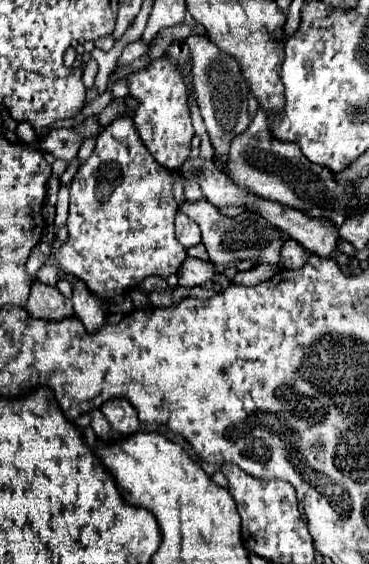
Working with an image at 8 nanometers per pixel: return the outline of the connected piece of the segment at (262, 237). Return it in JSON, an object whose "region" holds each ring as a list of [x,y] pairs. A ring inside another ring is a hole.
{"region":[[[205,198],[199,200],[199,204],[191,204],[191,202],[183,202],[179,208],[183,214],[187,214],[193,222],[197,222],[197,226],[201,228],[203,234],[203,244],[209,252],[209,260],[213,264],[221,264],[221,266],[229,266],[237,260],[253,260],[259,264],[271,264],[277,266],[281,260],[281,248],[283,248],[283,238],[281,238],[281,230],[271,226],[261,214],[257,212],[245,212],[241,216],[229,218],[223,216],[219,212],[219,208],[215,208],[213,204],[209,204]]]}

